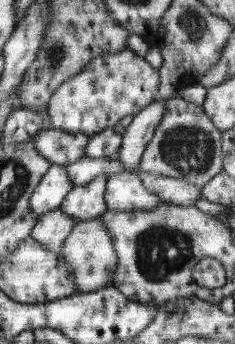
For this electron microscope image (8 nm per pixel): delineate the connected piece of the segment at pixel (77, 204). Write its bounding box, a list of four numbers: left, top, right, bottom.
[60,173,107,222]

